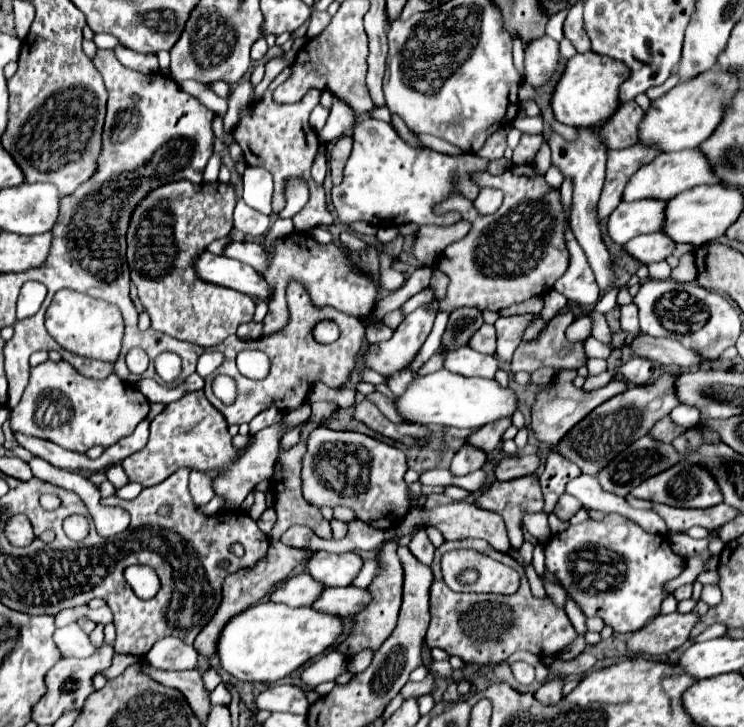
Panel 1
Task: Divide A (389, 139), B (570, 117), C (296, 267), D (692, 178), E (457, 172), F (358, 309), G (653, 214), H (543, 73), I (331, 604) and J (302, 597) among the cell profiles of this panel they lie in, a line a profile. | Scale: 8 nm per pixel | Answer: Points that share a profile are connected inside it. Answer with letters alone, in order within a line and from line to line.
A E
B
C F
D
G
H
I
J

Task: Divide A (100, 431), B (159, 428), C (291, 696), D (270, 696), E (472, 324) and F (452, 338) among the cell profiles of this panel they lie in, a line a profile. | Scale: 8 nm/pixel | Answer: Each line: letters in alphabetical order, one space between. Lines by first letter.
A
B
C D
E F

